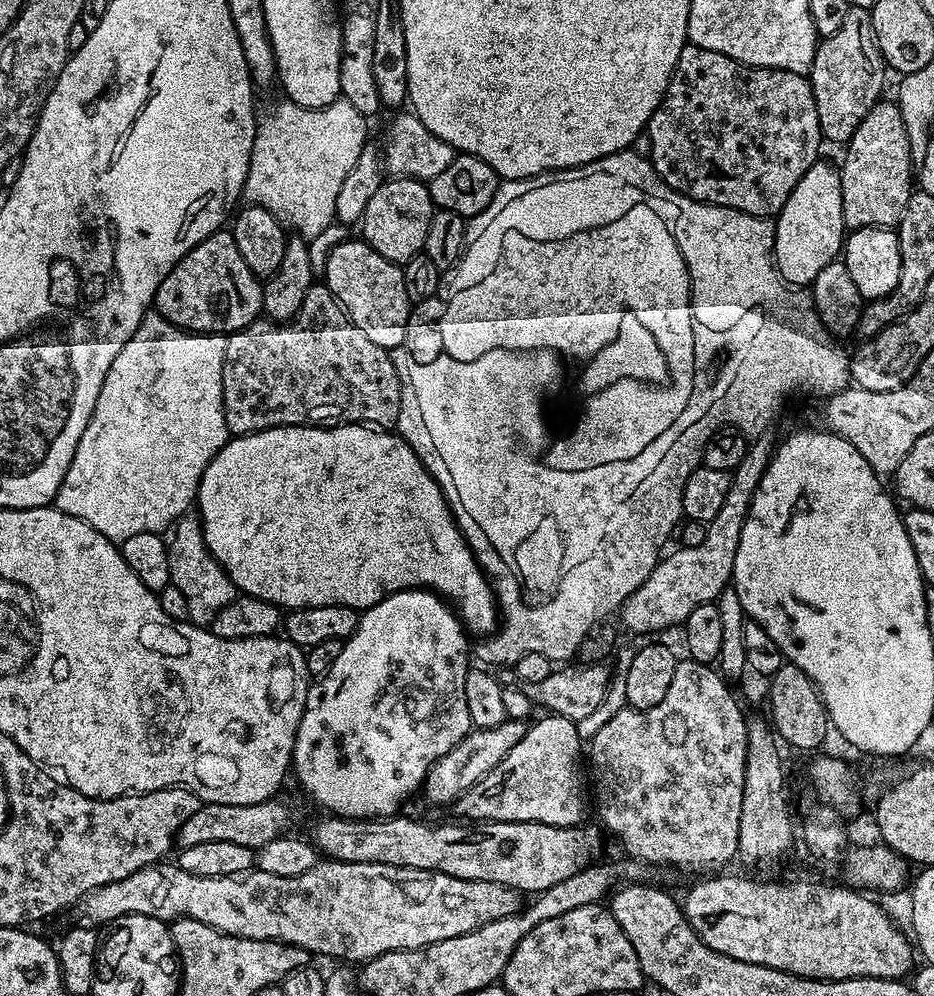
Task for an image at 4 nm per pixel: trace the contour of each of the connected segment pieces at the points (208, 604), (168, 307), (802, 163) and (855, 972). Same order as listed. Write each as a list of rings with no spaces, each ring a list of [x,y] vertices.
[[[185,514],[176,521],[174,531],[168,540],[168,557],[170,558],[170,578],[172,582],[159,592],[160,608],[172,620],[191,621],[197,626],[211,625],[214,614],[222,606],[238,595],[236,583],[226,574],[226,570],[210,554],[206,546],[204,531],[195,515]]]
[[[221,230],[198,242],[166,274],[156,291],[154,308],[163,320],[186,332],[231,334],[261,319],[264,290],[258,277],[242,262],[231,231]]]
[[[692,43],[685,44],[682,54],[678,54],[676,69],[672,72],[670,82],[666,86],[666,94],[648,120],[646,140],[647,136],[648,144],[652,147],[652,152],[650,151],[652,165],[675,192],[680,192],[702,204],[717,204],[723,208],[733,208],[751,216],[765,218],[772,218],[780,213],[791,191],[798,185],[799,179],[806,174],[806,170],[809,170],[810,166],[814,166],[817,162],[821,155],[820,144],[822,145],[820,127],[818,126],[818,106],[814,106],[814,90],[807,75],[783,72],[780,69],[752,68],[750,65],[740,64],[738,61],[730,59],[726,54],[704,50],[701,46]]]
[[[724,874],[697,879],[700,881],[682,896],[684,917],[710,950],[738,958],[738,962],[754,962],[811,980],[849,980],[859,976],[898,980],[909,975],[913,967],[913,945],[907,935],[904,937],[900,933],[899,926],[871,900],[871,895],[852,886],[835,888],[832,884],[811,884],[808,880],[775,884],[768,880],[772,878],[747,880],[744,876],[720,875]]]

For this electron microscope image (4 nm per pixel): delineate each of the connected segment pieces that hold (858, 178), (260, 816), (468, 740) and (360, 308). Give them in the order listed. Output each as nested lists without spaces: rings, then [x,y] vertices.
[[[881,98],[870,114],[862,118],[862,126],[854,130],[846,145],[848,153],[839,165],[842,182],[842,214],[844,227],[892,228],[902,218],[906,202],[914,191],[914,167],[910,141],[902,122],[899,106],[891,99]]]
[[[280,798],[246,806],[201,803],[198,814],[182,822],[174,844],[177,849],[181,849],[186,846],[198,846],[201,842],[234,842],[237,846],[259,850],[279,836],[285,835],[289,831],[288,823],[291,820],[292,812]]]
[[[507,719],[493,728],[477,728],[468,732],[458,746],[442,754],[442,758],[430,766],[422,785],[422,796],[432,804],[455,805],[456,799],[466,794],[474,782],[482,782],[482,778],[486,778],[486,774],[490,774],[490,770],[494,770],[494,766],[498,766],[514,746],[518,746],[518,742],[522,742],[525,727],[525,721]]]
[[[349,238],[334,246],[326,258],[322,280],[335,294],[336,301],[344,307],[354,326],[358,326],[370,342],[395,350],[410,335],[410,305],[404,285],[404,269],[382,258],[382,254],[365,244],[363,239]]]

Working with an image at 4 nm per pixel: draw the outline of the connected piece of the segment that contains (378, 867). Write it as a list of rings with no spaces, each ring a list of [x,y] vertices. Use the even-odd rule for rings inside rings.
[[[325,859],[318,862],[306,874],[298,874],[294,878],[278,878],[278,874],[266,874],[259,870],[249,870],[241,872],[238,876],[215,876],[214,878],[202,878],[194,874],[186,874],[175,862],[161,862],[151,864],[128,878],[122,878],[121,881],[110,882],[108,885],[102,885],[101,888],[94,889],[82,900],[84,912],[89,916],[91,923],[96,926],[103,926],[114,918],[122,918],[130,913],[146,914],[150,918],[158,918],[165,922],[171,922],[181,916],[189,916],[191,920],[206,922],[219,932],[225,932],[231,936],[241,936],[251,940],[278,940],[281,944],[293,944],[299,948],[305,948],[310,954],[321,952],[324,956],[333,956],[336,960],[373,960],[387,952],[398,952],[401,948],[426,948],[434,942],[442,942],[446,938],[458,938],[458,934],[466,934],[470,930],[478,930],[478,926],[486,926],[486,922],[494,922],[498,918],[506,918],[510,914],[519,912],[522,907],[521,893],[515,892],[512,888],[502,886],[498,882],[478,882],[477,880],[463,880],[462,878],[450,878],[450,874],[441,872],[431,872],[430,870],[418,870],[417,868],[399,868],[398,866],[386,866],[385,864],[351,864],[341,860]]]

